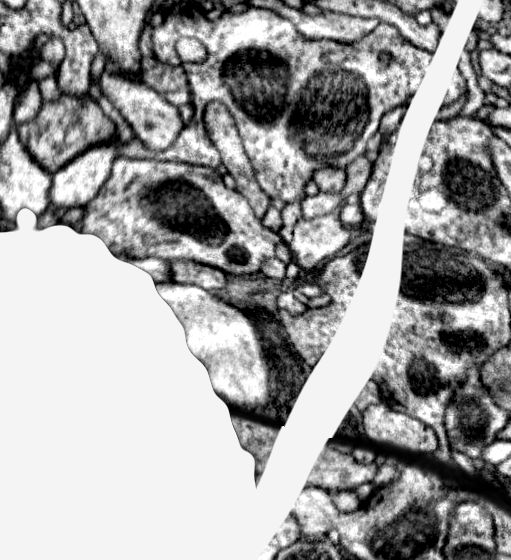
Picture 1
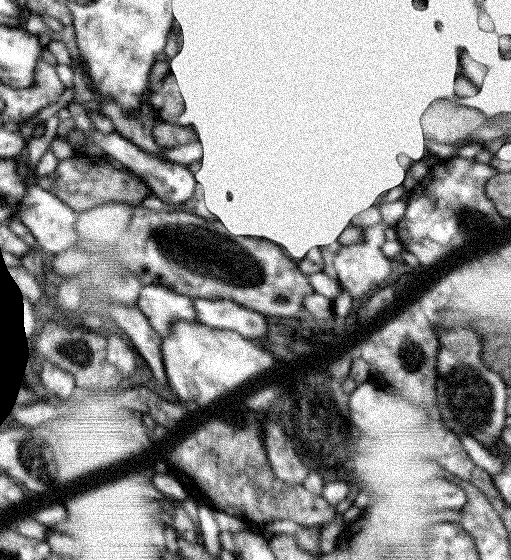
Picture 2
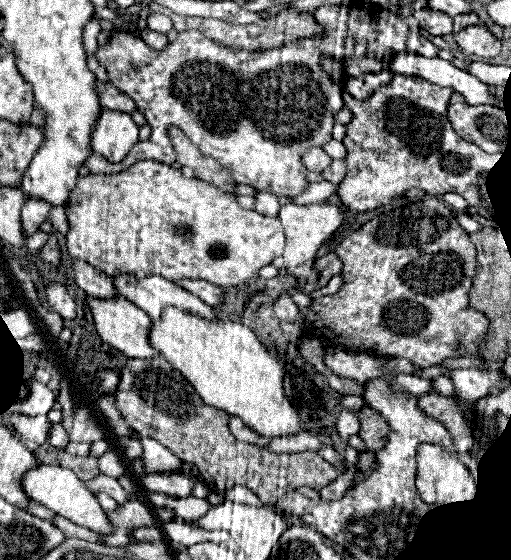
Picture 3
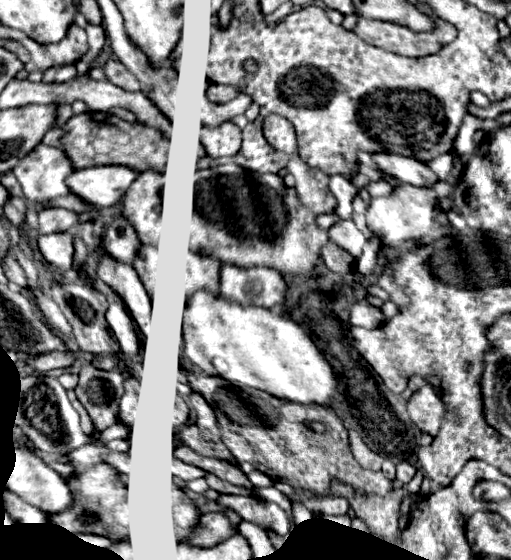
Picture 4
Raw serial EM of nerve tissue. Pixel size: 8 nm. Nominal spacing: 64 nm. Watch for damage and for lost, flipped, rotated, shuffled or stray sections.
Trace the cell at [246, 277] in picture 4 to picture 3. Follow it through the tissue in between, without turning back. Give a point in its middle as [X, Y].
[213, 296]

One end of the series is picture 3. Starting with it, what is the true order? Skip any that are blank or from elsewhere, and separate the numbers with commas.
3, 1, 2, 4

